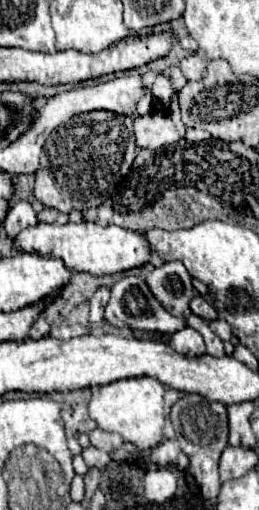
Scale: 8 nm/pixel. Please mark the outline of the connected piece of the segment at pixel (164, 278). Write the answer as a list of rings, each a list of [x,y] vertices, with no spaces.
[[[169,261],[155,267],[145,277],[155,299],[177,317],[189,313],[189,301],[193,299],[193,283],[181,261]]]

